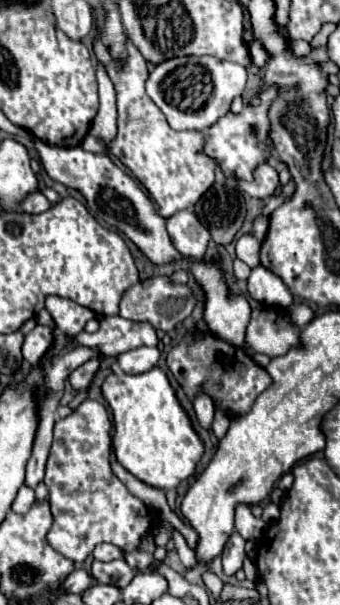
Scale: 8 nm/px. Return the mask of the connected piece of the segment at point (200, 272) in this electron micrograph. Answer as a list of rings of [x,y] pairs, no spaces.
[[[207,261],[193,263],[191,273],[195,275],[195,279],[205,289],[205,297],[207,297],[207,301],[205,301],[205,321],[211,327],[211,333],[217,335],[219,339],[235,345],[235,347],[241,347],[243,337],[245,337],[245,327],[247,327],[249,317],[251,317],[251,307],[249,307],[247,299],[227,291],[227,281],[225,281],[223,271],[217,267],[215,261],[211,261],[211,263],[207,263]]]

